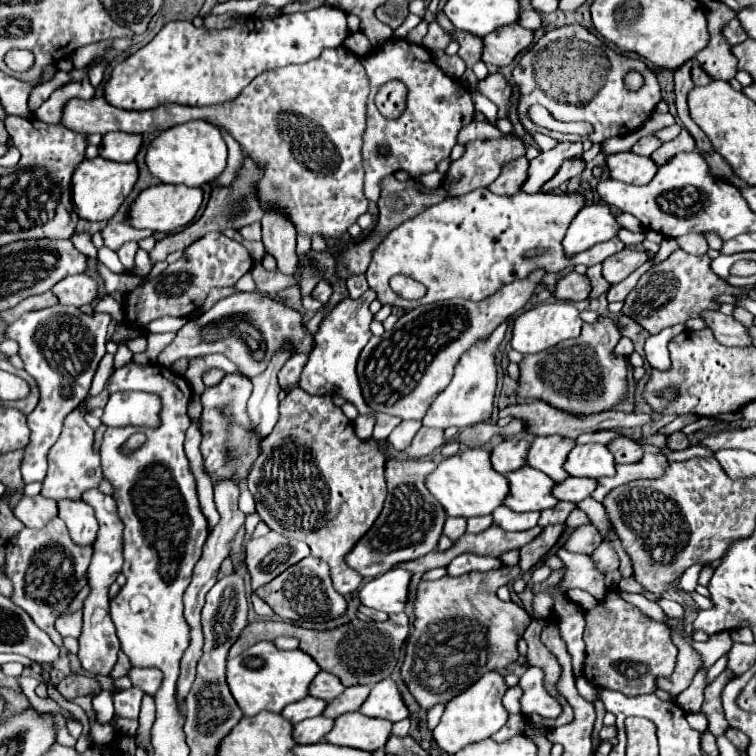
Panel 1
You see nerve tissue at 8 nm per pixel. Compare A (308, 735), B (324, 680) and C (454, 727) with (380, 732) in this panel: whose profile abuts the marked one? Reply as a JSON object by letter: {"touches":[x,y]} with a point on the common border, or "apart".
{"A":{"touches":[330,730]},"B":"apart","C":"apart"}

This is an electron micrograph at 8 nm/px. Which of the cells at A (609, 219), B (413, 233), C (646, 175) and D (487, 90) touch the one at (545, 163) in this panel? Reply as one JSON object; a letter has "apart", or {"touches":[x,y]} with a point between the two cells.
{"A":"apart","B":{"touches":[530,193]},"C":"apart","D":"apart"}

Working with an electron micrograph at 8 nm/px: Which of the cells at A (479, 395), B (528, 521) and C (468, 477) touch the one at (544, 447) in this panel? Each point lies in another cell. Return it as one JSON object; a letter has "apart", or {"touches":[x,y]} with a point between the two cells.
{"A":"apart","B":"apart","C":"apart"}

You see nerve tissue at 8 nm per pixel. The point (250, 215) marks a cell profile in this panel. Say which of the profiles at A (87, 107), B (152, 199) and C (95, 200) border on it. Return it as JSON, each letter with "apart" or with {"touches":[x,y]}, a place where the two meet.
{"A":{"touches":[257,180]},"B":{"touches":[186,226]},"C":"apart"}

